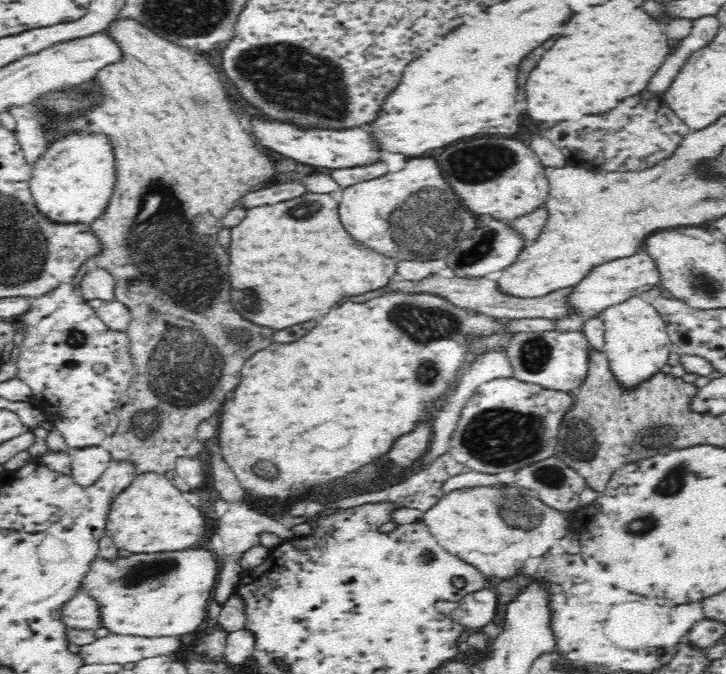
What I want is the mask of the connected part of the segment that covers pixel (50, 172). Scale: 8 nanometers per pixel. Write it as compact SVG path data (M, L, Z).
M72 132L62 136L32 165L33 200L48 218L90 224L108 206L116 182L116 155L108 134Z

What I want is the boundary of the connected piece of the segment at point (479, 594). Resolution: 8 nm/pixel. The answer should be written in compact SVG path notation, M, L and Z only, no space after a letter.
M492 588L482 589L462 596L460 600L438 602L438 612L446 618L465 626L467 630L481 630L492 623L496 612L496 596Z

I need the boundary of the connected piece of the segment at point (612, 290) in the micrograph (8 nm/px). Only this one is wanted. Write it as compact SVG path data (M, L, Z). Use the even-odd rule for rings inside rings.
M644 252L634 254L630 258L618 258L614 262L606 262L602 266L596 266L588 271L588 274L570 288L570 294L566 296L567 313L553 319L554 332L556 333L583 333L583 326L586 320L600 317L604 310L612 306L621 304L632 298L639 296L648 289L659 285L660 275L656 271L654 261L646 258Z

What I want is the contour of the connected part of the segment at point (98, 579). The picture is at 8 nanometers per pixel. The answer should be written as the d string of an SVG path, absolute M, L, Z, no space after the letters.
M208 549L131 554L116 562L98 556L82 580L82 591L98 599L102 626L109 632L176 637L194 632L206 620L220 570L220 558Z

